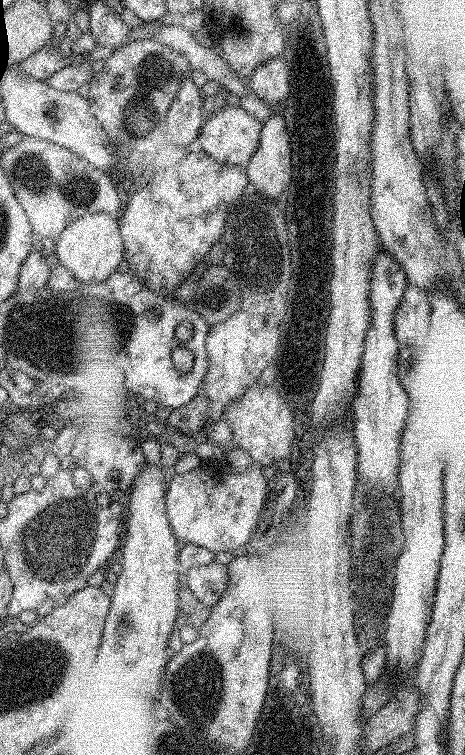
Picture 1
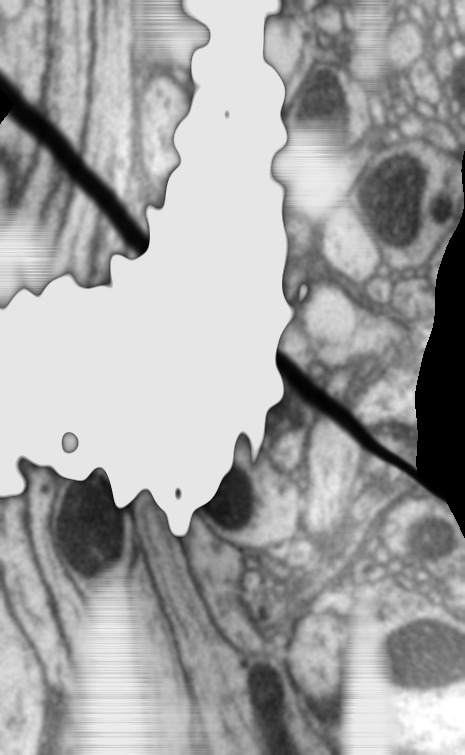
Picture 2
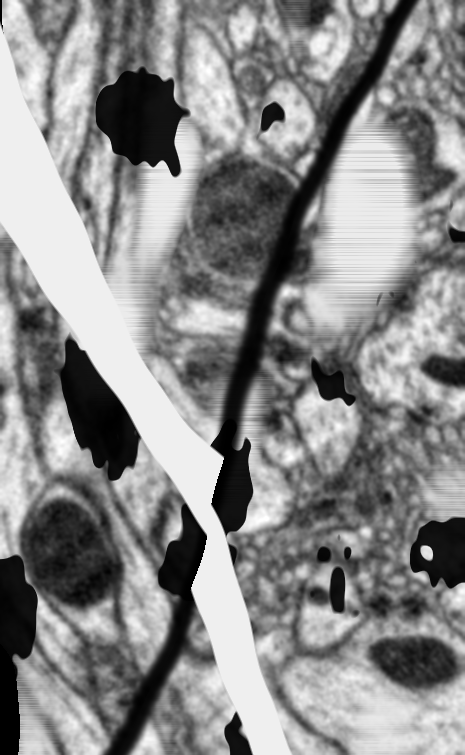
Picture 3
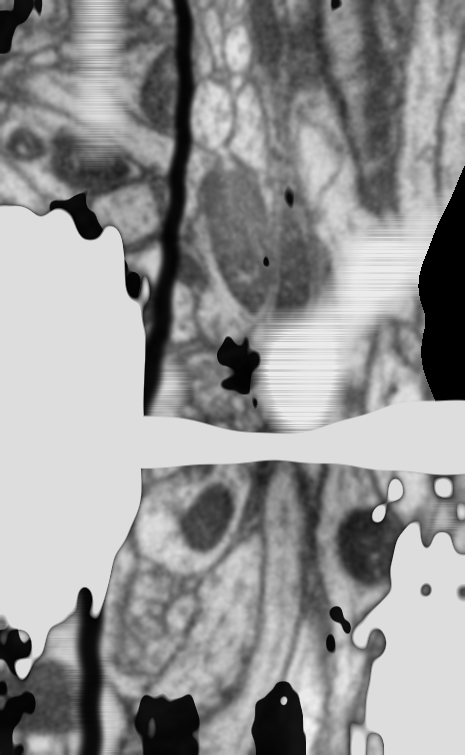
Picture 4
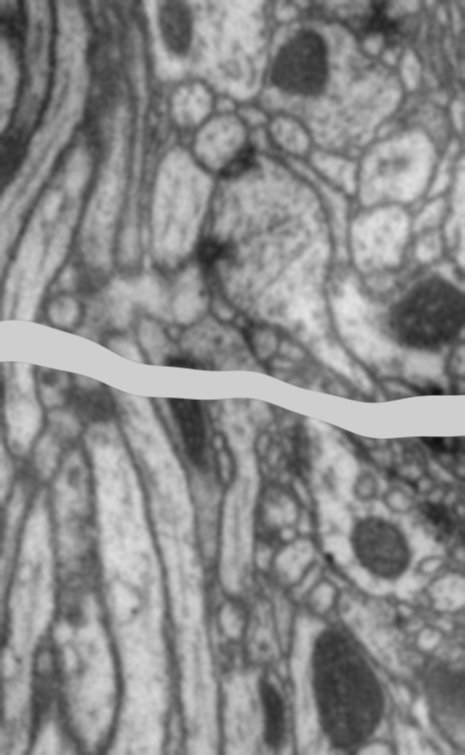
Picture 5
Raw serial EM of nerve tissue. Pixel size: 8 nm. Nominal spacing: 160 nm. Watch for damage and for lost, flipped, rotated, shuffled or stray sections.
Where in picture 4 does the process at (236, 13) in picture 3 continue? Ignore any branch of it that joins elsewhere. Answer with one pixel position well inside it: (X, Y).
(237, 47)

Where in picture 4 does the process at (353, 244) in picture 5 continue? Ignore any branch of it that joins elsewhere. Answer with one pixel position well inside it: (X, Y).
(127, 215)

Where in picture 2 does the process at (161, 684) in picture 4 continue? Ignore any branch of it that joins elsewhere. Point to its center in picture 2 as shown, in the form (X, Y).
(215, 566)

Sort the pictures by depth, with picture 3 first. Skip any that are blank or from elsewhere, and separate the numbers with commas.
3, 2, 4, 1, 5

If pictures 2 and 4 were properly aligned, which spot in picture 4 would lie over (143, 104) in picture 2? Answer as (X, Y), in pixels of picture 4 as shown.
(268, 81)

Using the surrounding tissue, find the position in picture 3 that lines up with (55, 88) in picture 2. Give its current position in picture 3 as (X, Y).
(91, 49)

